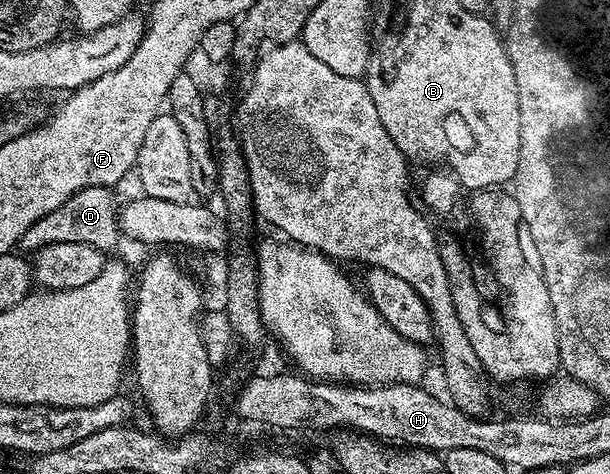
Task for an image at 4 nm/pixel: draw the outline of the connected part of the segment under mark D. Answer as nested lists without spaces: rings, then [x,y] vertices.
[[[106,185],[85,187],[77,191],[77,195],[65,199],[57,211],[49,211],[49,215],[37,219],[37,223],[33,223],[33,227],[21,235],[18,248],[38,251],[53,243],[89,243],[89,247],[110,251],[121,241],[117,203],[115,205],[115,197],[111,193],[114,192]]]

